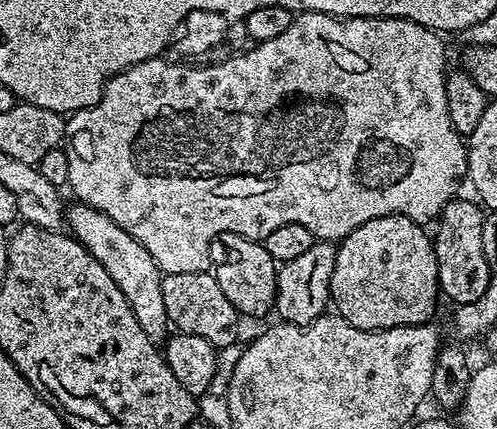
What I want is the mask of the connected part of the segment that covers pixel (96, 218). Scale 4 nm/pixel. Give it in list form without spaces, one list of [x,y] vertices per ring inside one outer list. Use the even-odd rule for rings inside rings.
[[[68,203],[65,208],[65,224],[70,235],[83,244],[85,250],[89,250],[89,254],[93,254],[93,258],[105,266],[109,278],[117,282],[117,290],[125,294],[125,302],[129,302],[129,310],[133,310],[133,318],[137,318],[145,338],[149,338],[156,346],[162,345],[169,335],[165,297],[161,295],[161,282],[165,274],[157,262],[153,262],[153,254],[149,254],[149,250],[145,250],[145,246],[141,246],[133,234],[121,230],[121,226],[117,226],[109,214],[91,208],[88,204]]]

